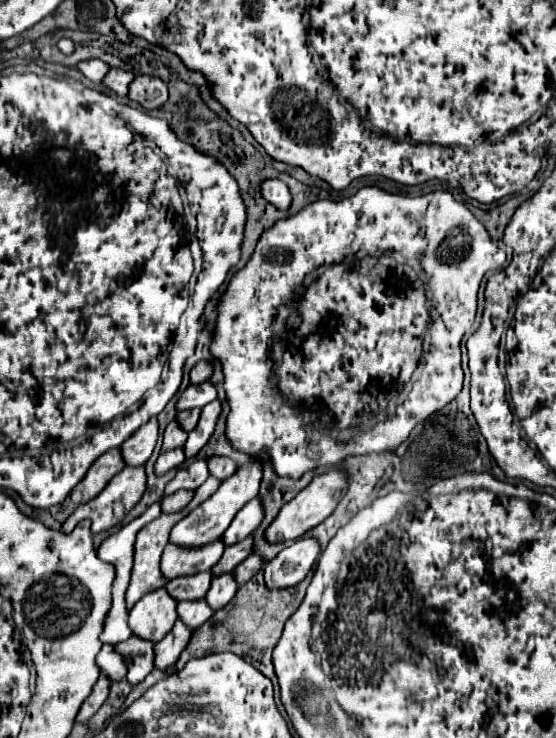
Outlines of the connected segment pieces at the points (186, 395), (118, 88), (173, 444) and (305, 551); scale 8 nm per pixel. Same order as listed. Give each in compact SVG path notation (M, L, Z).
M205 381L205 383L199 383L199 385L189 385L181 393L181 397L177 399L175 407L177 407L177 411L193 409L193 407L201 409L203 405L211 403L213 399L217 399L217 391L215 391L215 387L209 381Z
M109 69L109 73L103 77L103 85L107 89L111 89L117 97L125 97L127 95L127 85L131 83L133 73L123 71L123 69Z
M171 421L165 429L165 435L163 435L163 451L169 451L169 449L177 449L183 445L183 441L187 439L187 433L183 433L183 429L179 429L175 425L175 421Z
M297 539L291 547L283 549L275 559L265 563L265 587L279 589L291 587L305 579L321 549L311 539Z

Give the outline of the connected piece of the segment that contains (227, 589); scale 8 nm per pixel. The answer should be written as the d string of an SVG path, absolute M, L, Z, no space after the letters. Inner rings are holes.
M225 573L225 575L219 575L219 577L213 577L211 581L211 589L207 591L205 595L205 601L207 605L217 611L221 607L225 607L237 593L237 585L235 585L235 579L231 577L231 573Z

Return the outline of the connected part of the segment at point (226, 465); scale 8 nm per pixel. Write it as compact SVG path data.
M209 457L207 459L207 467L209 467L209 475L219 479L219 481L225 481L227 477L231 477L237 469L237 465L231 461L231 459L225 459L225 457Z

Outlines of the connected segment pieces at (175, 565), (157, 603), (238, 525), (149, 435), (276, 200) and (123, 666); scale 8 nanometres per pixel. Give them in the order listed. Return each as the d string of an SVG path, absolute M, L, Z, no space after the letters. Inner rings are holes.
M215 541L203 549L179 549L177 545L167 545L161 557L161 575L171 581L185 575L195 575L209 571L223 555L225 545Z
M163 587L155 589L155 593L147 593L147 597L139 599L129 611L129 627L133 635L151 643L159 643L177 621L175 607L177 601L165 593Z
M251 499L251 501L235 515L235 519L231 521L231 525L229 525L227 531L223 533L221 541L223 541L225 545L235 545L235 543L243 541L245 537L249 537L249 535L259 527L259 521L261 521L259 501Z
M151 419L147 425L143 425L143 429L139 429L139 433L133 433L119 449L123 455L123 461L127 467L137 467L143 465L157 443L157 419Z
M279 179L261 181L261 193L277 209L287 209L287 205L291 205L291 193L289 193L287 185L283 181L279 181Z
M103 645L95 663L97 663L99 671L107 675L109 681L121 681L127 673L127 663L119 653L115 653L113 645Z

